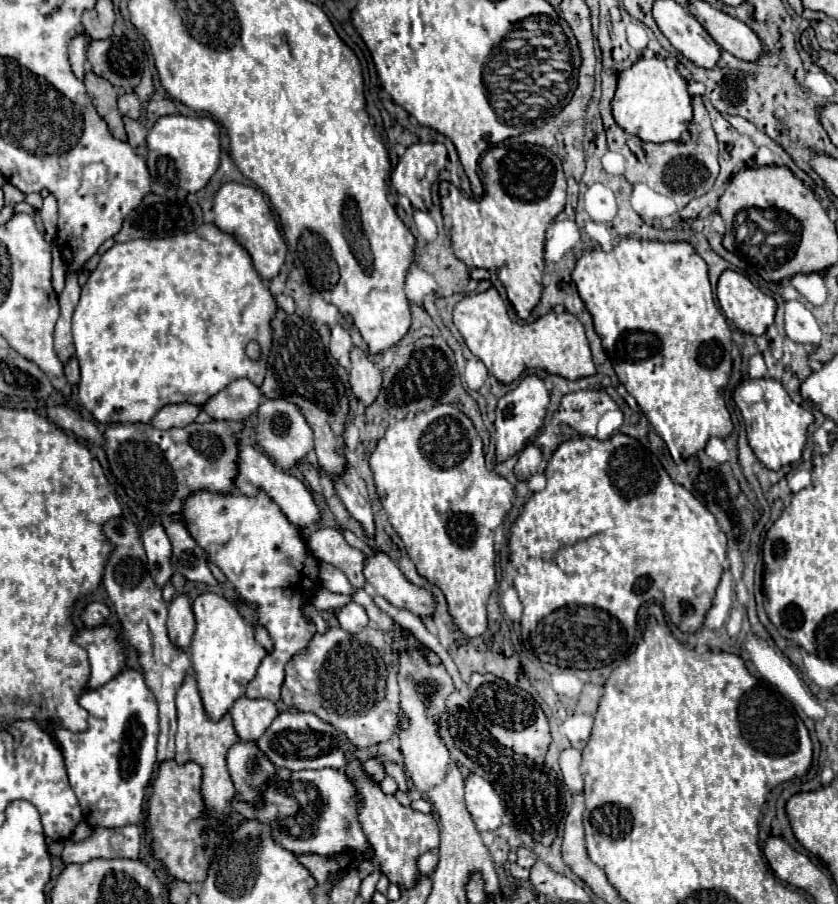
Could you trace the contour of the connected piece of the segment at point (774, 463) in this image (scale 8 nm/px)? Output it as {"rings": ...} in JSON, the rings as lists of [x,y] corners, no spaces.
{"rings":[[[758,379],[758,385],[764,391],[764,399],[758,403],[746,403],[740,395],[734,395],[734,401],[744,417],[748,443],[754,449],[756,457],[772,471],[778,471],[784,465],[796,463],[802,457],[802,449],[806,445],[808,427],[814,423],[814,415],[796,405],[780,381],[774,379]]]}

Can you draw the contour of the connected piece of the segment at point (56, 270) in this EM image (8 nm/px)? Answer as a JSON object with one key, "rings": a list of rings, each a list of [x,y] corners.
{"rings":[[[52,247],[52,253],[54,253],[54,263],[52,263],[52,283],[54,283],[54,291],[60,295],[62,289],[64,289],[66,267],[64,267],[64,261],[62,261],[62,257],[60,257],[58,247]]]}

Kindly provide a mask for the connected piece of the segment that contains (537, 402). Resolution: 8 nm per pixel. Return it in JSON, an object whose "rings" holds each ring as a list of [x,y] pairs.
{"rings":[[[526,375],[514,391],[506,393],[498,401],[496,421],[494,421],[496,425],[496,461],[506,461],[526,447],[526,441],[540,431],[548,403],[550,403],[550,393],[544,381],[536,375]]]}

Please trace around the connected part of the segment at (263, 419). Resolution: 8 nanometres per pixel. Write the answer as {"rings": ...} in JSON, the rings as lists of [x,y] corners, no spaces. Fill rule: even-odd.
{"rings":[[[268,399],[258,409],[258,425],[256,425],[256,441],[266,451],[266,455],[278,463],[282,469],[292,469],[300,459],[304,459],[312,449],[312,429],[304,421],[300,409],[284,399]]]}

